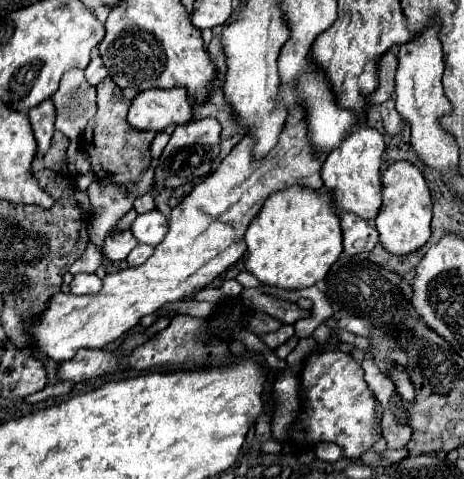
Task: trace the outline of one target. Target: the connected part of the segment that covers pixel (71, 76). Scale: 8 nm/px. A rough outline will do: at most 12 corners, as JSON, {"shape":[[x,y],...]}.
{"shape":[[67,71],[51,101],[55,129],[79,139],[97,111],[83,71]]}

